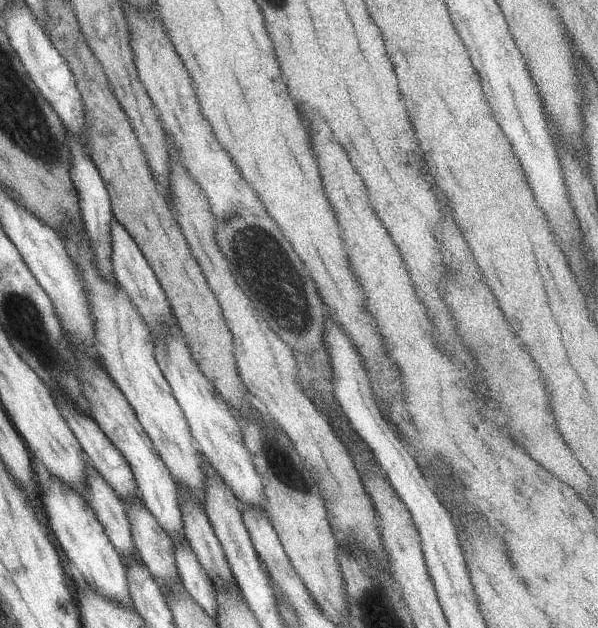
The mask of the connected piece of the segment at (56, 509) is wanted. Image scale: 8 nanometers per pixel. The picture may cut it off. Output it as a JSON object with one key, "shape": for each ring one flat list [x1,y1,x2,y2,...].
{"shape":[[42,474,42,503,48,518,48,529,53,531,56,541,76,566,84,581,100,595,116,600,133,609,126,581,126,570,121,555,116,551,98,521,85,496,72,489,61,479]]}

